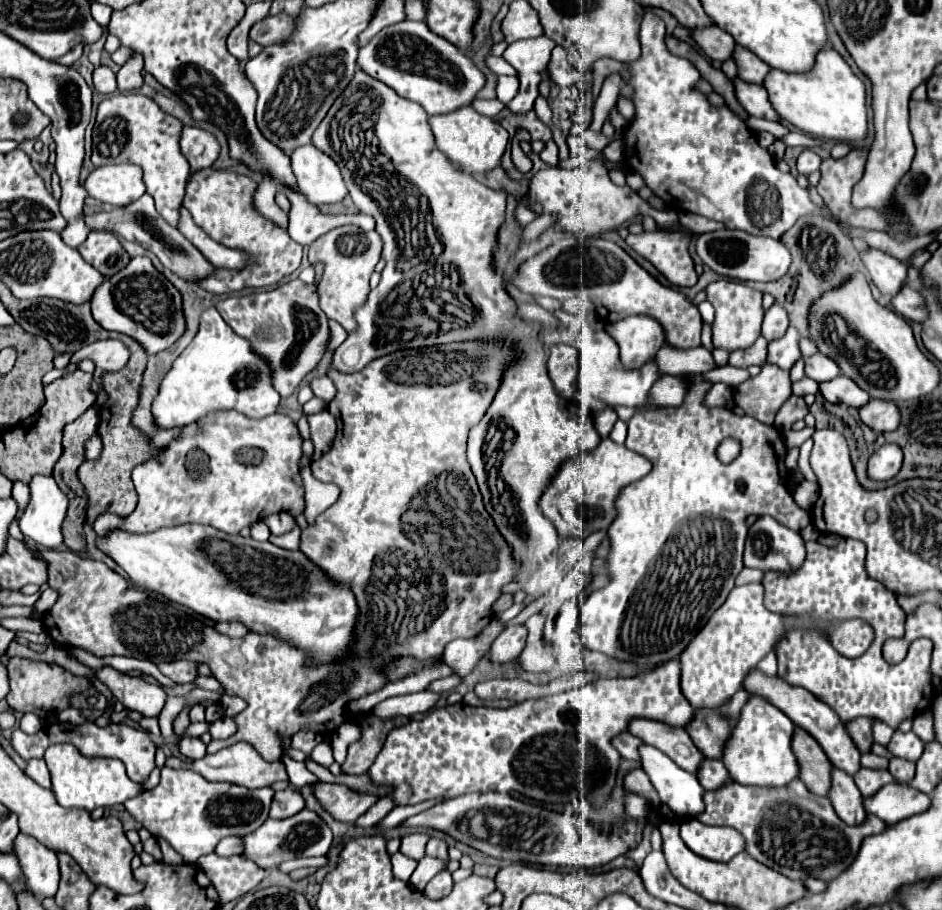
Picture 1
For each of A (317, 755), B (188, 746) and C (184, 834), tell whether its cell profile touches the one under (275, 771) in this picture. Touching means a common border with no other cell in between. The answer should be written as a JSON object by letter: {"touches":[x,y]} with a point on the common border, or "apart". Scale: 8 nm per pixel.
{"A":"apart","B":{"touches":[192,759]},"C":{"touches":[216,781]}}

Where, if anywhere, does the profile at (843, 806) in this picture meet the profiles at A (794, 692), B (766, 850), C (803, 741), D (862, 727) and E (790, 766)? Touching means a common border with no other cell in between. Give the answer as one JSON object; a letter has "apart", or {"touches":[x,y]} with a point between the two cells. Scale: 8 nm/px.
{"A":{"touches":[842,770]},"B":{"touches":[840,817]},"C":{"touches":[829,781]},"D":"apart","E":"apart"}

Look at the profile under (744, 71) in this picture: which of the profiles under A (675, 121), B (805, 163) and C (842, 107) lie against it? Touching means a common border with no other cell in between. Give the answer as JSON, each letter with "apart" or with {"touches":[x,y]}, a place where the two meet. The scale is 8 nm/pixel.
{"A":"apart","B":"apart","C":{"touches":[765,75]}}

